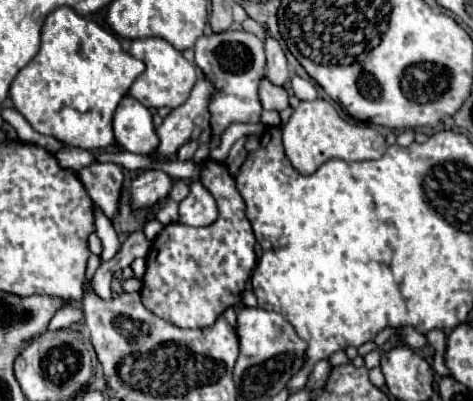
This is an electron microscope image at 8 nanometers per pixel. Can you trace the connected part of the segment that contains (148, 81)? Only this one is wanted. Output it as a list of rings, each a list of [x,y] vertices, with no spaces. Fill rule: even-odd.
[[[137,38],[129,46],[129,54],[135,56],[137,60],[143,60],[147,66],[145,72],[129,88],[129,96],[133,96],[147,108],[161,108],[161,106],[177,108],[189,98],[189,92],[191,92],[193,84],[197,82],[197,68],[191,62],[187,62],[183,58],[183,54],[179,50],[175,50],[167,40]]]

